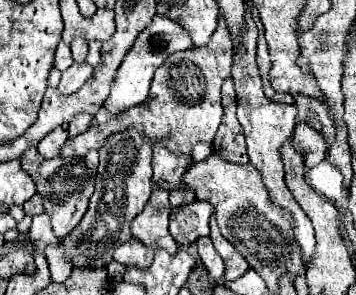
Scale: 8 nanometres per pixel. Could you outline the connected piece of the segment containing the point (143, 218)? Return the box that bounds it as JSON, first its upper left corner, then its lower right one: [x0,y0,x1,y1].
[132,185,178,255]

